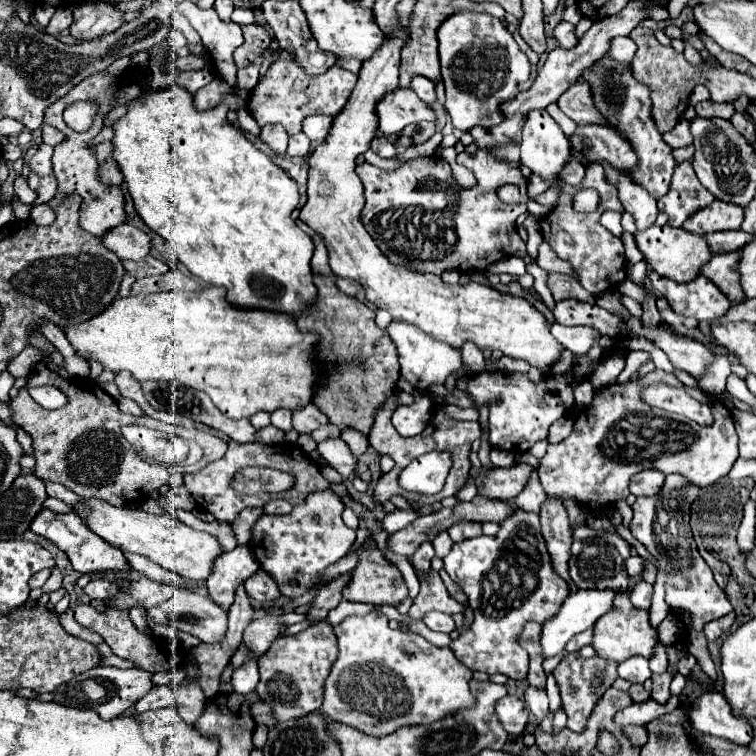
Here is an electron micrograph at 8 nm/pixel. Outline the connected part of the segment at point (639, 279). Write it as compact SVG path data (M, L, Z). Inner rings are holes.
M644 259L628 267L628 278L639 287L646 282L647 263Z

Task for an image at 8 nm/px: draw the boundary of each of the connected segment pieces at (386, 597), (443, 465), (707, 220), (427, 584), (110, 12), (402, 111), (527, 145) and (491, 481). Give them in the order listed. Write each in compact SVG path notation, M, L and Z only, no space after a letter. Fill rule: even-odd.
M358 545L356 553L360 561L350 573L348 585L342 589L342 597L346 601L396 607L408 597L402 573L394 563L384 559L382 553L374 553L374 549L366 549L364 545Z
M430 451L414 459L400 473L400 485L410 493L422 493L422 495L438 493L450 471L450 465L452 465L450 453Z
M716 199L710 203L710 207L704 207L704 209L696 211L694 215L690 215L682 227L686 231L698 233L698 235L726 231L726 229L740 229L742 213L744 213L742 207Z
M430 571L428 575L420 575L420 593L414 599L414 605L408 611L408 615L412 619L422 619L422 615L428 611L442 611L452 615L452 613L462 613L462 609L464 607L448 595L438 573Z
M78 1L72 5L72 13L74 13L74 23L70 27L70 35L82 41L108 35L124 25L124 13L110 1Z
M400 87L378 103L380 117L380 133L392 135L400 133L410 123L420 121L436 121L436 113L432 107L422 101L410 87Z
M532 109L532 111L528 111L526 123L524 123L524 129L522 129L522 163L526 167L530 167L532 173L538 173L544 179L554 183L546 193L536 197L536 203L550 205L550 207L556 205L558 189L560 189L556 183L560 183L560 171L566 165L568 157L570 157L570 143L568 143L566 135L562 133L562 129L558 127L558 123L548 115L548 111L546 109Z
M516 463L512 467L504 467L504 469L496 467L484 477L478 493L488 499L494 499L494 501L514 503L514 497L524 489L524 485L530 477L530 471L532 471L532 467L524 465L524 463Z

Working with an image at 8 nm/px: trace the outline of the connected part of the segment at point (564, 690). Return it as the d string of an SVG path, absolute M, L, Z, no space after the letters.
M566 653L564 659L560 661L560 665L552 671L558 687L560 687L560 697L564 703L564 711L568 715L568 723L566 727L574 733L582 733L586 729L586 721L594 711L594 705L598 703L598 699L604 695L606 689L612 687L612 683L618 679L616 673L618 663L612 659L602 659L602 657L590 657L584 659L580 657L580 653Z

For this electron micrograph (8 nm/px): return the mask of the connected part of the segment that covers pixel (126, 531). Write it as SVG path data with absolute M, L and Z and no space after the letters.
M84 499L82 505L74 507L74 511L84 519L84 523L100 535L104 541L108 541L114 547L120 547L124 551L140 553L148 557L150 561L158 563L160 567L174 571L186 579L192 581L204 581L212 573L214 561L224 553L218 539L210 533L196 531L184 523L180 523L174 515L162 513L152 515L142 509L126 509L126 507L114 507L106 505L106 501L98 499Z

